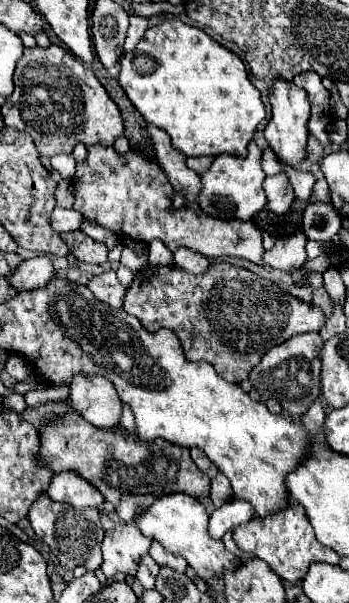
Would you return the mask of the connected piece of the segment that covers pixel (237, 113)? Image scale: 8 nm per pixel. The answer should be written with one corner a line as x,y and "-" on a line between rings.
179,18
165,20
159,26
149,28
137,50
121,58
119,84
141,116
147,122
161,126
171,136
175,150
185,156
243,156
247,154
247,144
251,142
257,124
265,118
261,94
251,84
243,60
207,36
201,28
187,26

